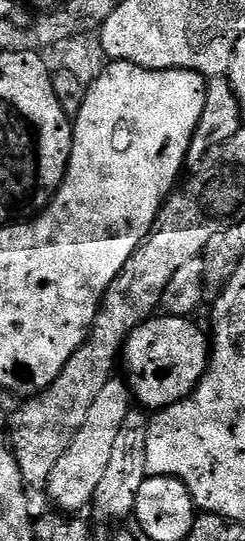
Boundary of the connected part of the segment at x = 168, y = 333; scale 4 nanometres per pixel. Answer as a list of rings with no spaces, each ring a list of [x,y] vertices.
[[[155,315],[136,327],[126,340],[120,358],[121,364],[126,364],[124,380],[130,386],[133,400],[143,410],[166,409],[177,401],[183,401],[193,393],[210,368],[212,341],[207,330],[205,333],[196,322],[188,317]]]

